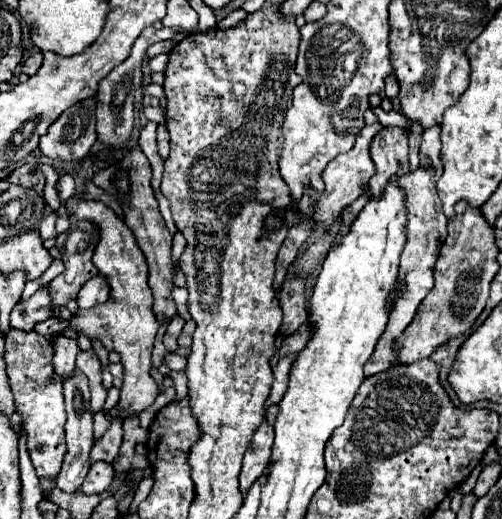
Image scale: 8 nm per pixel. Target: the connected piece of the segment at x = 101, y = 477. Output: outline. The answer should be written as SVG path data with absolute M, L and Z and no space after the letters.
M95 462L91 466L91 472L87 474L81 490L85 494L101 494L111 486L113 480L113 466L107 462Z

